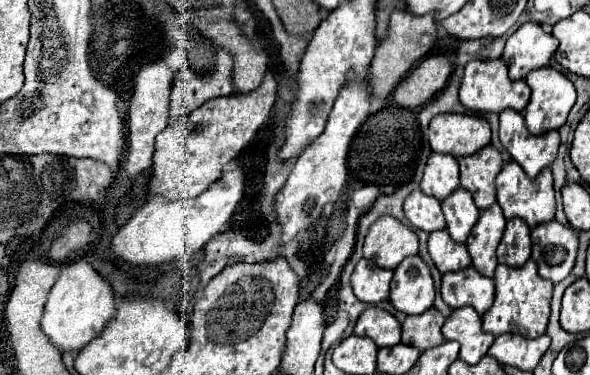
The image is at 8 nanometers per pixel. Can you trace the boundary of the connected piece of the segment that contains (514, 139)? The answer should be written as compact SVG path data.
M511 109L499 115L499 139L513 161L523 167L527 177L537 177L541 169L549 167L559 149L559 131L545 133L543 137L531 137L531 133L527 133L523 115Z

